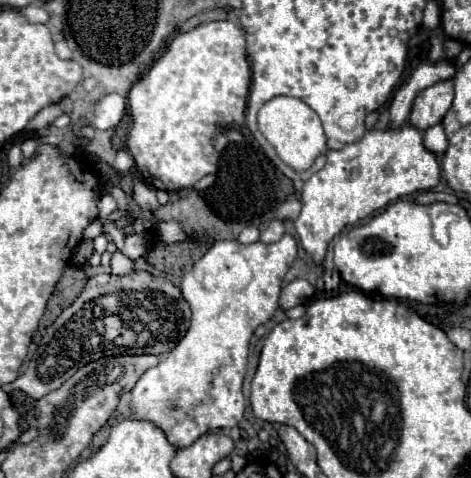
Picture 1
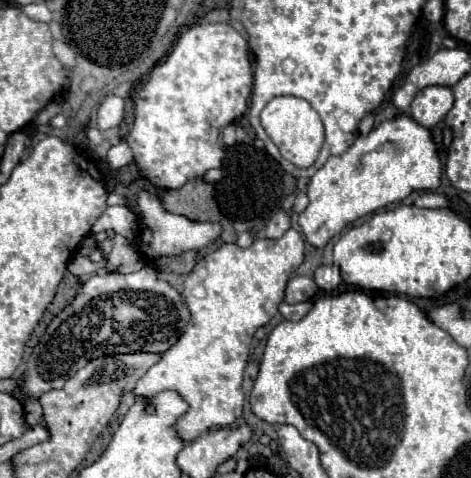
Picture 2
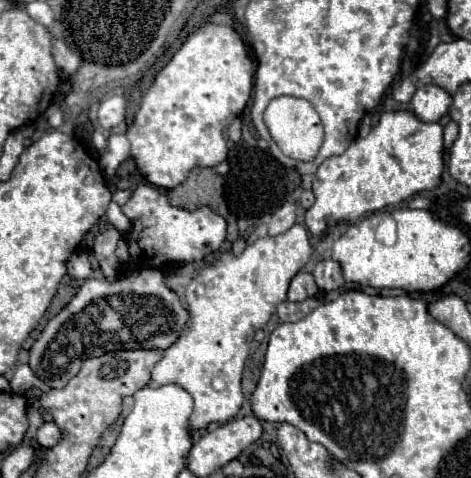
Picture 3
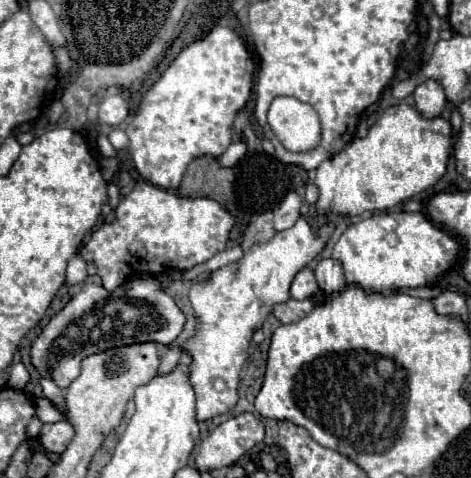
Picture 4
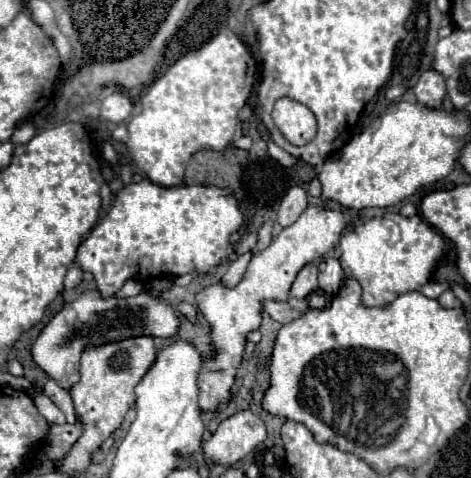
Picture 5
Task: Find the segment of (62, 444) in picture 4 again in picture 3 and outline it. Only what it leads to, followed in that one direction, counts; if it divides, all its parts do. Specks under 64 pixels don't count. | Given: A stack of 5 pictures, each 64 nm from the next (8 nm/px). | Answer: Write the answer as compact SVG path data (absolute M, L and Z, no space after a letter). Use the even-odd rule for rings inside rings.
M44 422L44 424L36 430L34 438L30 438L30 446L50 448L52 444L56 444L56 442L60 440L60 436L62 436L62 432L60 432L60 428L56 428L56 424Z

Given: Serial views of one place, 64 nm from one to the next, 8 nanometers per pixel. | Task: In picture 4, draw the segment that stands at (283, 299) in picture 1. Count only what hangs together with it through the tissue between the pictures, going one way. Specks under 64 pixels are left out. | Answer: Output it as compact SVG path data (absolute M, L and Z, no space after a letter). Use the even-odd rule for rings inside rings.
M302 268L290 286L290 298L306 300L306 298L312 298L316 292L318 292L318 284L316 284L314 272L310 268Z

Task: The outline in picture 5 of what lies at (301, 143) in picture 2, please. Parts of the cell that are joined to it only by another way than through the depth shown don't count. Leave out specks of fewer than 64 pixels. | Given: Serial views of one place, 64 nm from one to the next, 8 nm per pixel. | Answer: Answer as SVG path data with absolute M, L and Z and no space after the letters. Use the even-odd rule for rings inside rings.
M280 98L274 104L272 120L282 136L294 144L302 146L310 142L317 132L317 121L314 114L300 102L290 98Z

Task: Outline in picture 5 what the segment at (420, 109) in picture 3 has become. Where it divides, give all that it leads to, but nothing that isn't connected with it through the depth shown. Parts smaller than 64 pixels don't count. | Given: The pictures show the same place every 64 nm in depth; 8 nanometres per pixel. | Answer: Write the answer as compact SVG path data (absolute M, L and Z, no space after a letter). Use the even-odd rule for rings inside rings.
M426 70L418 84L412 88L414 94L416 94L416 100L428 108L440 108L442 106L442 100L446 96L446 84L444 84L444 78L434 72L434 70Z

